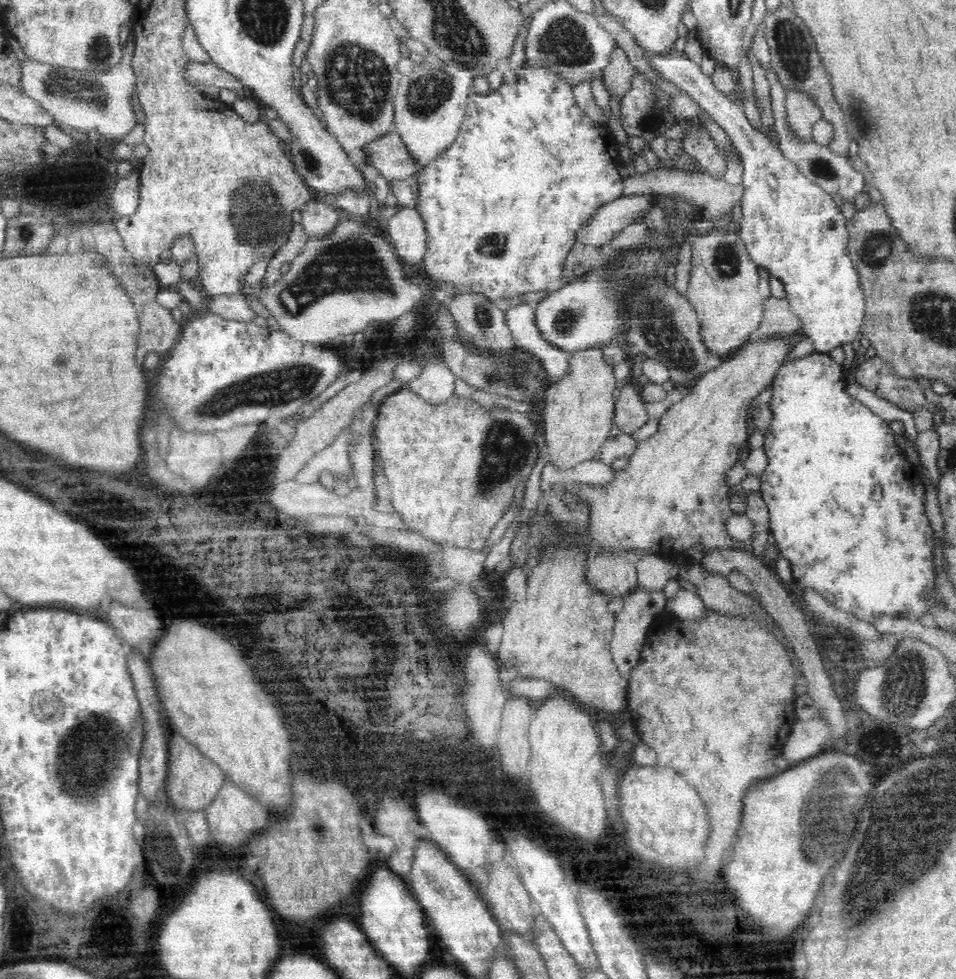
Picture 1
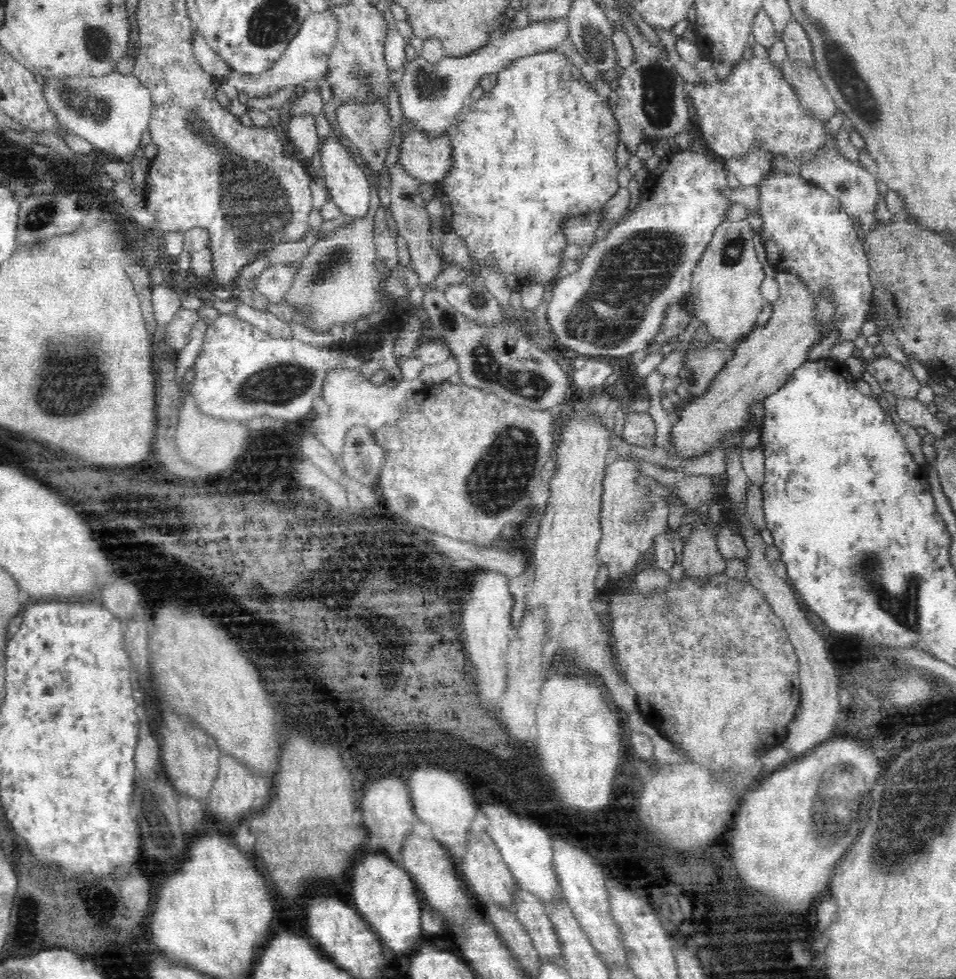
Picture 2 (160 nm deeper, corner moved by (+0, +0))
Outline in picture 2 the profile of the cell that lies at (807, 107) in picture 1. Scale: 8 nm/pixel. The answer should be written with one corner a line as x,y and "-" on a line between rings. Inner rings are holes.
787,57
782,68
785,83
796,95
799,107
812,120
827,122
838,112
836,103
814,70
810,70
803,62
793,62

